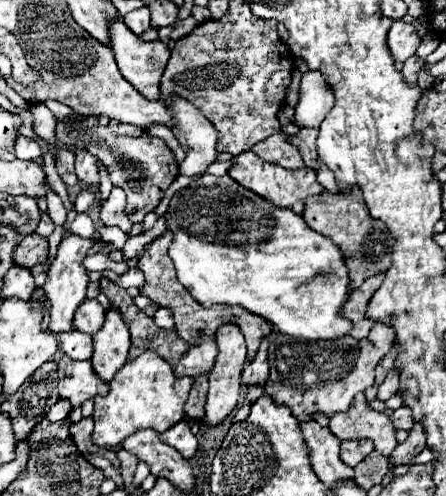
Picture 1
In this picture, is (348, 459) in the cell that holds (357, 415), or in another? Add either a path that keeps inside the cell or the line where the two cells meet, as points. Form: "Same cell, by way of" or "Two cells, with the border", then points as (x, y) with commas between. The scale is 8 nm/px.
Two cells, with the border (342, 442), (348, 440), (368, 439), (370, 442), (373, 442), (374, 450)

